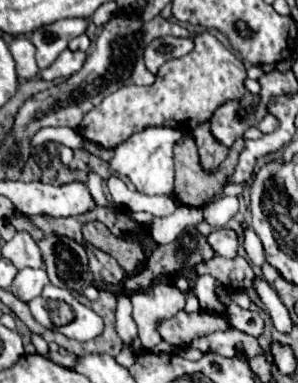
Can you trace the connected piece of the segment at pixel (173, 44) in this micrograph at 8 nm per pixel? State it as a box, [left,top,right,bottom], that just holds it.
[144,37,194,73]

